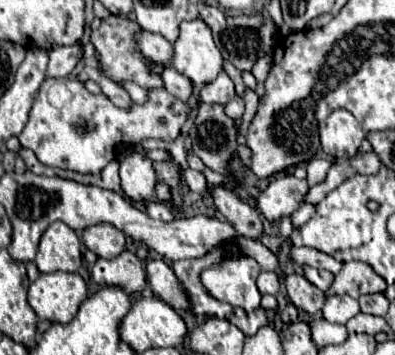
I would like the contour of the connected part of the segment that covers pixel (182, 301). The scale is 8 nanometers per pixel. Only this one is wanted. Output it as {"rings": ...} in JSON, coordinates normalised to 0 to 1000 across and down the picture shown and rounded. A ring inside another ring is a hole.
{"rings":[[[377,730],[372,735],[372,786],[392,831],[403,831],[418,854],[428,854],[443,870],[473,870],[478,848],[468,820],[458,814],[438,758],[408,735],[408,730]]]}

